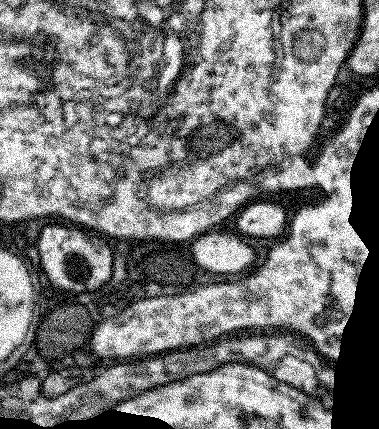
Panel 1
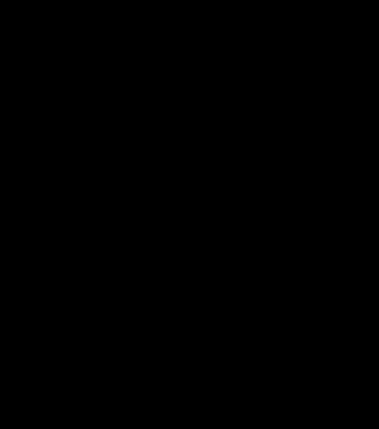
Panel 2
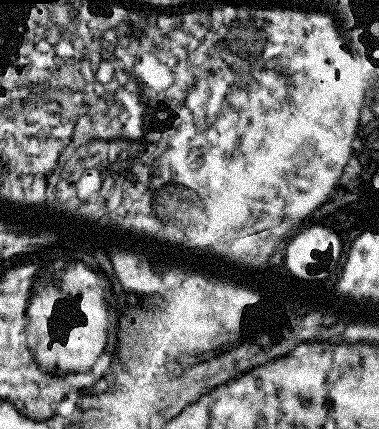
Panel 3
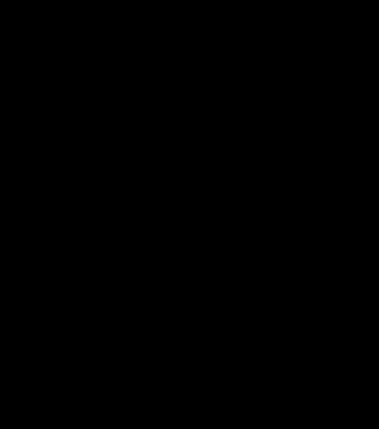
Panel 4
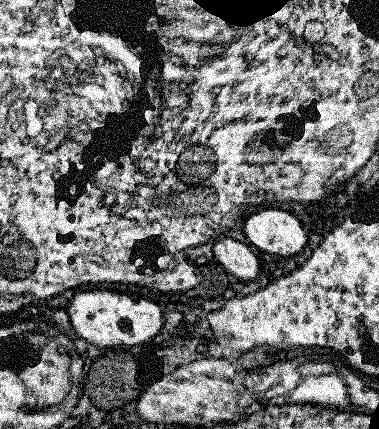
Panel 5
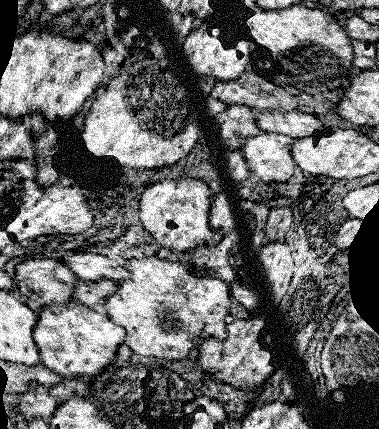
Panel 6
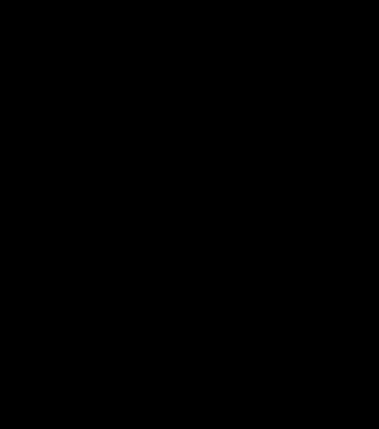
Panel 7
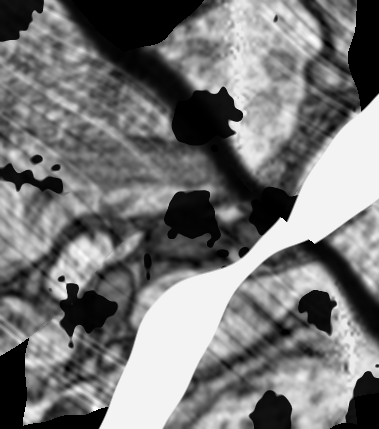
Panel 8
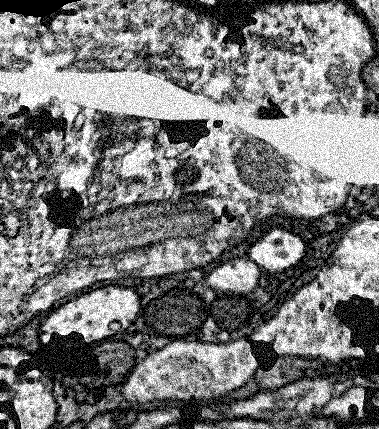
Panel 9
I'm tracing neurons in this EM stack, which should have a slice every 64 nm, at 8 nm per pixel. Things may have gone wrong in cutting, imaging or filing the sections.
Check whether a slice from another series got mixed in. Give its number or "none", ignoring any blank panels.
6

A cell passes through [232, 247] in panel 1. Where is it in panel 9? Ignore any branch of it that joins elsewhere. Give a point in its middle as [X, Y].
[240, 276]

